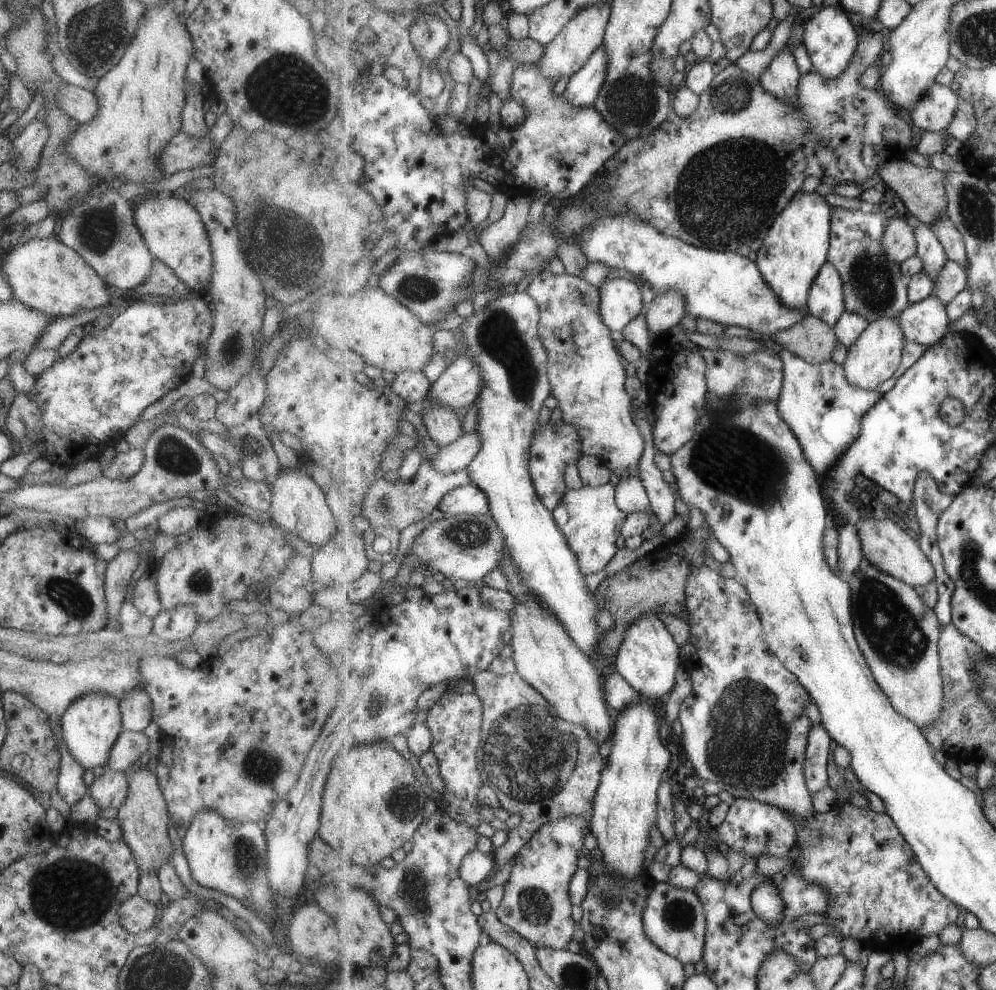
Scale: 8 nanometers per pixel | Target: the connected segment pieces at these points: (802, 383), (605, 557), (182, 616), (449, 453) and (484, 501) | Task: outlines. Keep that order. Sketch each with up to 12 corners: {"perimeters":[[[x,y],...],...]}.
{"perimeters":[[[787,348],[779,412],[824,489],[884,394]],[[616,486],[567,491],[555,522],[585,576],[618,552]],[[191,604],[161,609],[151,633],[165,642],[189,638],[199,623]],[[476,428],[431,460],[443,474],[465,470],[481,450]],[[475,483],[440,500],[446,515],[489,515],[490,500]]]}

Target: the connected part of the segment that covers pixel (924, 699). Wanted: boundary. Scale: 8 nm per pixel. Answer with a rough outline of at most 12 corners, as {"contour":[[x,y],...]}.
{"contour":[[869,561],[849,581],[857,642],[925,733],[945,700],[943,626]]}

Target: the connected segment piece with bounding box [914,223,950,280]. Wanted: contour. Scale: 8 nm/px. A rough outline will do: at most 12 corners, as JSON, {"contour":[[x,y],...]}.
{"contour":[[928,223],[914,231],[923,272],[937,280],[950,261]]}

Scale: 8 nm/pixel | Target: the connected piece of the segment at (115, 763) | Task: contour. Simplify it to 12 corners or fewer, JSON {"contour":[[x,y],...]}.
{"contour":[[122,730],[105,769],[125,772],[147,750],[143,731]]}

